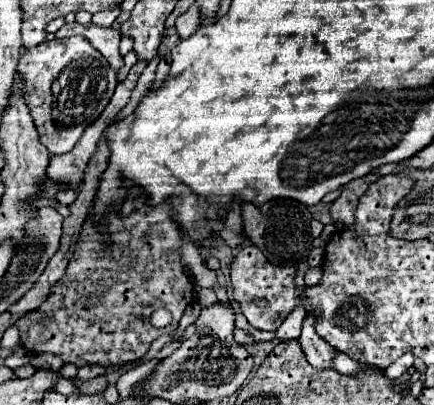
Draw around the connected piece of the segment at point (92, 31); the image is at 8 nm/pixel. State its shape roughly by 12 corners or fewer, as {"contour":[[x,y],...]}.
{"contour":[[66,24],[62,36],[84,36],[118,72],[120,34],[96,24]]}

